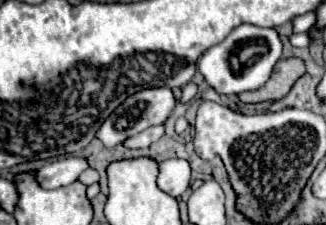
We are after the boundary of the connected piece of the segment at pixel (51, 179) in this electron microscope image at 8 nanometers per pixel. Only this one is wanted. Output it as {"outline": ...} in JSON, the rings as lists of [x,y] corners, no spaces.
{"outline":[[[68,156],[64,160],[52,160],[46,166],[38,168],[34,172],[36,182],[40,186],[44,186],[46,190],[52,188],[60,188],[60,186],[68,186],[72,182],[78,180],[78,176],[88,168],[86,158],[80,156]]]}

